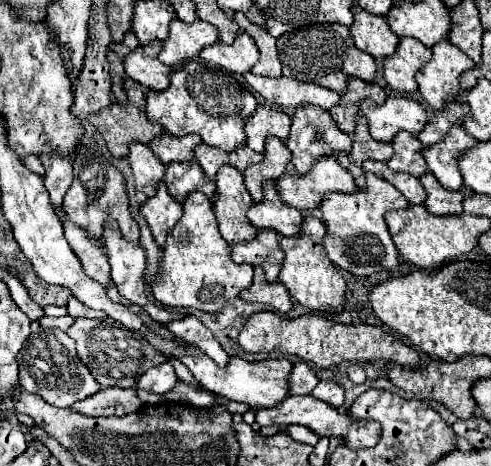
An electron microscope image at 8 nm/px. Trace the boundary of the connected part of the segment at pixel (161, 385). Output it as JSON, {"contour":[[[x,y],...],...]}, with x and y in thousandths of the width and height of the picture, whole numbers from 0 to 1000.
{"contour":[[[332,777],[316,790],[303,790],[287,815],[279,820],[279,833],[312,841],[312,845],[340,845],[352,837],[352,828],[360,824],[360,803],[352,794],[352,785],[344,777]]]}

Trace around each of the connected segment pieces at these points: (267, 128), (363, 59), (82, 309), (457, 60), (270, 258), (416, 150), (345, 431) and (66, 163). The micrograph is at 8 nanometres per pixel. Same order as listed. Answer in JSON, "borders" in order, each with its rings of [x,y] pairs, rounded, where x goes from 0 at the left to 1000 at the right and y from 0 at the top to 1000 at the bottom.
{"borders":[[[[527,223],[523,240],[499,258],[499,288],[503,288],[503,313],[519,326],[540,322],[540,296],[548,288],[564,292],[572,305],[589,292],[593,253],[580,240],[568,240],[556,227]]],[[[662,47],[585,69],[564,86],[564,107],[580,163],[597,163],[617,176],[642,176],[682,197],[703,197],[703,167],[723,163],[735,172],[760,172],[768,150],[764,129],[747,112],[723,103],[711,60],[695,52]]],[[[153,639],[141,644],[136,665],[141,665],[141,674],[145,674],[149,682],[214,682],[214,678],[218,678],[218,674],[206,670],[206,665],[185,665],[185,661],[177,661],[173,652],[165,652],[165,648],[153,644]]],[[[914,86],[890,90],[878,112],[878,129],[849,150],[845,172],[866,219],[882,236],[890,236],[898,232],[898,223],[906,223],[906,215],[914,215],[914,206],[935,206],[931,167],[939,163],[939,155],[963,146],[967,137]]],[[[534,494],[513,517],[470,524],[470,552],[485,567],[530,571],[542,599],[560,605],[578,554],[568,536],[570,509],[560,494]]],[[[809,283],[800,305],[796,305],[804,330],[796,335],[796,343],[788,348],[788,356],[800,369],[829,369],[845,382],[853,382],[857,373],[870,369],[870,352],[866,339],[857,339],[857,322],[866,318],[837,283]]],[[[589,850],[564,876],[527,876],[523,880],[523,910],[532,914],[589,914],[589,910],[613,910],[625,914],[646,936],[678,936],[695,940],[707,961],[752,961],[772,948],[776,914],[764,901],[731,901],[715,888],[695,888],[686,876],[678,876],[666,863],[646,858],[642,850]]],[[[84,335],[92,356],[92,403],[104,421],[104,438],[120,459],[128,442],[128,421],[149,391],[149,361],[145,343],[116,343],[116,335]]]]}

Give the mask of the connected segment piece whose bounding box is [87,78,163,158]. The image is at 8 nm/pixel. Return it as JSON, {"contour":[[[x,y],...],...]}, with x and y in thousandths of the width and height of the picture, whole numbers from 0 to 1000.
{"contour":[[[255,167],[251,189],[255,189],[255,202],[259,202],[259,219],[251,219],[251,223],[226,219],[206,240],[181,245],[181,253],[177,253],[202,279],[210,300],[218,305],[218,318],[222,318],[230,339],[255,339],[263,330],[263,309],[267,305],[303,309],[303,300],[312,300],[316,292],[324,292],[332,283],[332,275],[324,275],[324,266],[308,262],[295,249],[295,193],[287,189],[287,180],[271,180],[271,189],[267,189],[267,167]]]}

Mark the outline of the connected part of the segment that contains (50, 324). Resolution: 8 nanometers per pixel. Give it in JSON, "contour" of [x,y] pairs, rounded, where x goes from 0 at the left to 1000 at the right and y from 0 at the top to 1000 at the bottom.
{"contour":[[[136,674],[136,678],[128,678],[128,682],[100,682],[100,678],[88,678],[84,687],[79,687],[79,695],[84,700],[96,700],[96,704],[120,704],[120,708],[136,708],[145,695],[149,695],[149,682]]]}

